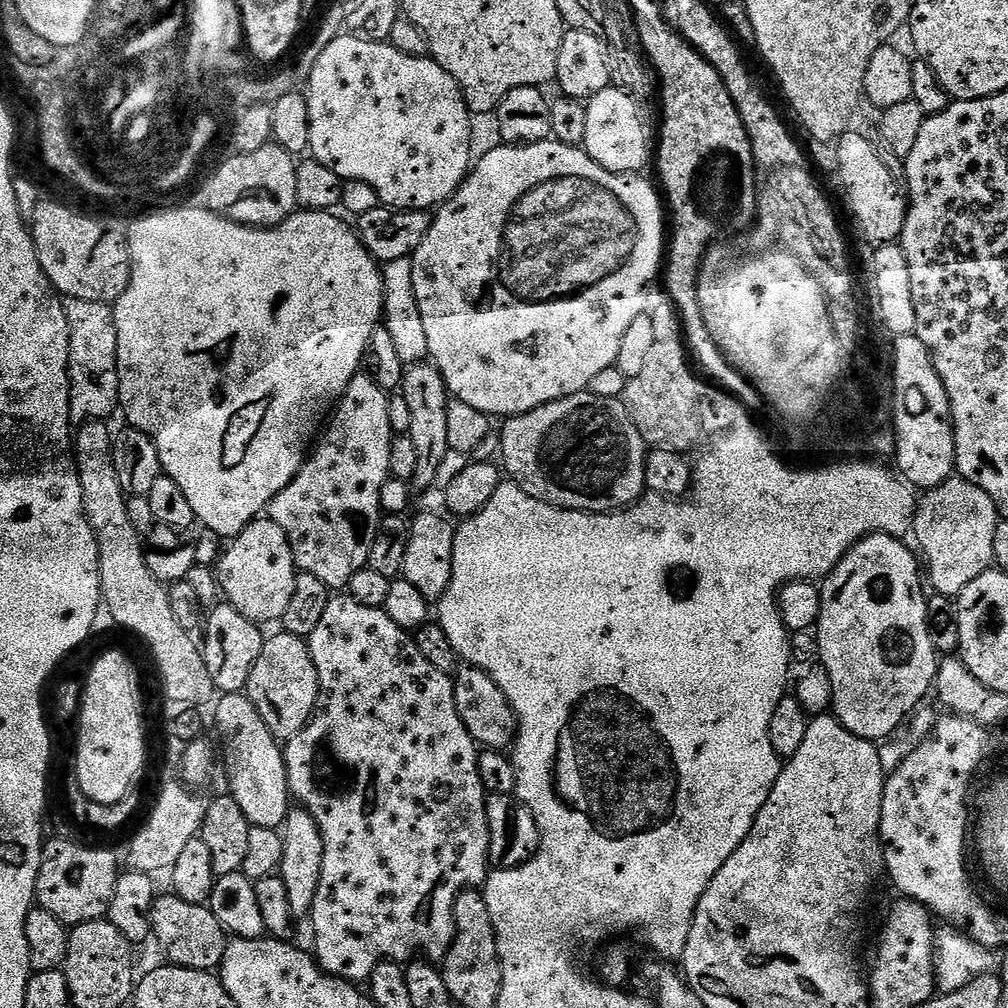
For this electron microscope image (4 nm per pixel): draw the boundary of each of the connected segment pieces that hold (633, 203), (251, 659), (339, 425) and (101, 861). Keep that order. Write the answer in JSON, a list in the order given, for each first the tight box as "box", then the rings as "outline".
[{"box":[410,138,666,418],"outline":[[[551,138],[537,144],[517,144],[515,146],[499,147],[490,149],[481,160],[479,157],[475,161],[474,167],[465,176],[464,183],[461,184],[459,190],[449,200],[439,205],[438,211],[432,216],[432,225],[426,234],[426,238],[422,238],[422,246],[418,246],[418,250],[413,252],[410,257],[412,269],[414,270],[414,298],[418,298],[418,314],[422,314],[422,327],[426,330],[426,346],[428,347],[431,363],[436,365],[436,369],[442,374],[444,384],[447,386],[449,393],[455,399],[460,400],[462,403],[468,403],[474,409],[484,412],[489,418],[495,418],[495,416],[500,416],[499,418],[517,416],[523,412],[534,410],[543,404],[549,404],[555,400],[561,400],[567,396],[583,392],[587,389],[590,382],[594,382],[594,377],[601,370],[613,367],[618,358],[618,350],[622,346],[622,338],[626,334],[627,328],[634,322],[634,318],[645,315],[646,304],[644,308],[644,299],[648,296],[648,287],[651,286],[652,279],[655,276],[657,279],[658,273],[662,268],[662,261],[666,256],[666,208],[662,203],[662,196],[658,191],[657,185],[653,181],[652,185],[644,177],[644,174],[611,172],[602,166],[598,166],[598,162],[594,162],[594,158],[590,158],[583,147],[566,146],[562,142]]]},{"box":[202,602,266,693],"outline":[[[227,602],[217,604],[207,613],[202,651],[206,670],[217,693],[243,693],[247,689],[250,670],[254,670],[254,662],[258,662],[258,654],[264,649],[266,636],[260,633],[260,628],[257,621],[238,614],[238,610]]]},{"box":[266,374,394,590],"outline":[[[358,374],[354,377],[350,386],[346,386],[344,396],[331,413],[299,474],[292,479],[290,486],[286,486],[286,490],[269,502],[266,509],[267,519],[275,522],[282,534],[286,534],[297,569],[314,574],[314,578],[318,578],[318,582],[325,584],[329,590],[347,589],[350,578],[354,578],[358,570],[367,568],[370,546],[374,546],[374,538],[380,529],[382,482],[386,482],[390,475],[390,446],[394,435],[390,426],[388,398],[389,393],[374,386],[369,376]]]},{"box":[35,839,118,926],"outline":[[[49,839],[44,846],[44,857],[38,870],[35,903],[45,908],[66,926],[103,920],[108,915],[110,898],[118,875],[116,856],[104,848],[83,848],[68,840]]]}]

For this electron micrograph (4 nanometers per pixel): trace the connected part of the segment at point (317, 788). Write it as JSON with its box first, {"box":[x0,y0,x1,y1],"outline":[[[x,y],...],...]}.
{"box":[282,594,490,982],"outline":[[[336,594],[329,599],[318,626],[314,626],[306,643],[314,670],[318,670],[320,696],[316,699],[316,710],[307,726],[287,741],[282,749],[291,799],[298,802],[299,807],[307,808],[316,819],[318,830],[322,830],[322,878],[318,878],[318,890],[314,894],[314,906],[310,913],[312,932],[316,935],[316,963],[329,976],[349,982],[364,982],[374,966],[385,962],[408,962],[419,956],[429,962],[443,961],[444,955],[452,949],[452,939],[456,936],[454,902],[458,894],[468,889],[479,889],[488,879],[490,871],[490,826],[484,805],[486,793],[482,778],[478,778],[478,745],[466,730],[462,718],[458,718],[452,676],[442,674],[442,670],[434,667],[426,659],[426,654],[422,654],[415,639],[404,632],[398,622],[392,621],[383,608],[362,606],[347,594]]]}

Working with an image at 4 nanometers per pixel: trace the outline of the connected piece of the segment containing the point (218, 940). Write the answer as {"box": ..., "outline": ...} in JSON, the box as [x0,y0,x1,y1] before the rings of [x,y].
{"box":[152,894,229,972],"outline":[[[175,894],[157,895],[152,903],[152,936],[160,943],[162,951],[173,967],[189,968],[199,972],[219,969],[224,950],[229,942],[223,926],[214,918],[207,904],[182,902]]]}

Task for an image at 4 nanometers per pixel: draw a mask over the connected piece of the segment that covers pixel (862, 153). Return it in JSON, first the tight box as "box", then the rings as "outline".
{"box":[836,131,908,246],"outline":[[[845,131],[839,137],[840,149],[836,160],[840,163],[840,184],[844,187],[844,196],[848,199],[848,208],[860,227],[860,232],[872,243],[872,246],[897,243],[906,222],[908,201],[902,193],[902,187],[894,182],[893,175],[886,170],[879,158],[877,145],[867,140],[860,132]]]}

